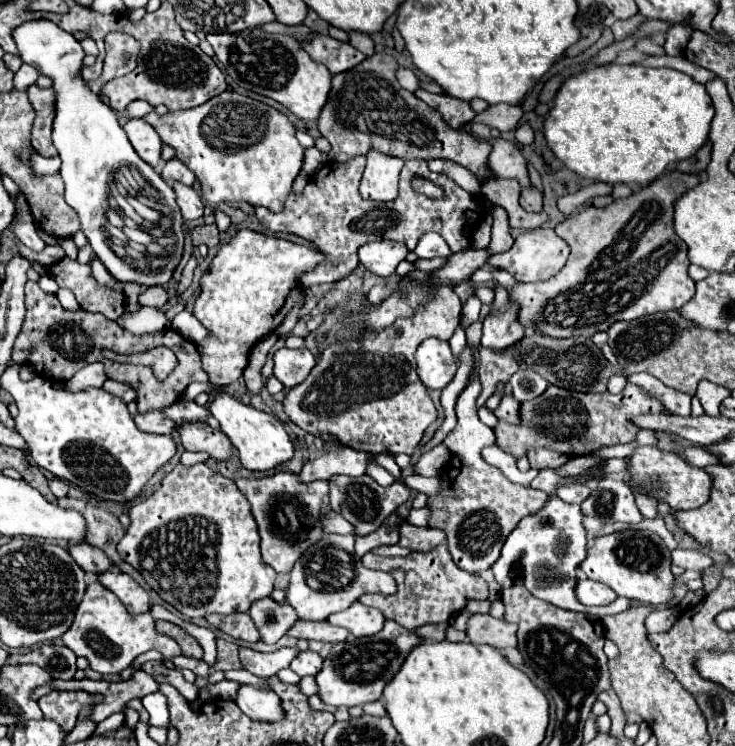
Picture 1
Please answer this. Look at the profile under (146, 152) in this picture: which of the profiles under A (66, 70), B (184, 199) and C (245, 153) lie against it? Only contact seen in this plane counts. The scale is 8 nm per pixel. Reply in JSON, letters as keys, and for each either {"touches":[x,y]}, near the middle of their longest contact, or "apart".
{"A":{"touches":[134,150]},"B":"apart","C":{"touches":[154,129]}}

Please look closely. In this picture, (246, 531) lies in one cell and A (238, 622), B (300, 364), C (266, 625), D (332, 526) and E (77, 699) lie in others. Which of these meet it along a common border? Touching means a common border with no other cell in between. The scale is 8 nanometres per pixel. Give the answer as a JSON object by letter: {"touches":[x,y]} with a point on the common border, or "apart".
{"A":{"touches":[226,614]},"B":"apart","C":{"touches":[257,601]},"D":"apart","E":"apart"}

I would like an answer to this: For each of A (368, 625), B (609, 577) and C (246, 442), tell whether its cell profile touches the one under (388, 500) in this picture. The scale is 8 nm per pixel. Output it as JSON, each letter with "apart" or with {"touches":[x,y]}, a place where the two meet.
{"A":"apart","B":"apart","C":"apart"}

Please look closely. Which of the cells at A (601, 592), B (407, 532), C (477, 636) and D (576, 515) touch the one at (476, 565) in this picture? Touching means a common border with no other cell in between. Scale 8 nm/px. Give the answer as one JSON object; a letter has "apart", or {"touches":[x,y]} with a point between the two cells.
{"A":"apart","B":{"touches":[443,531]},"C":"apart","D":{"touches":[514,528]}}

